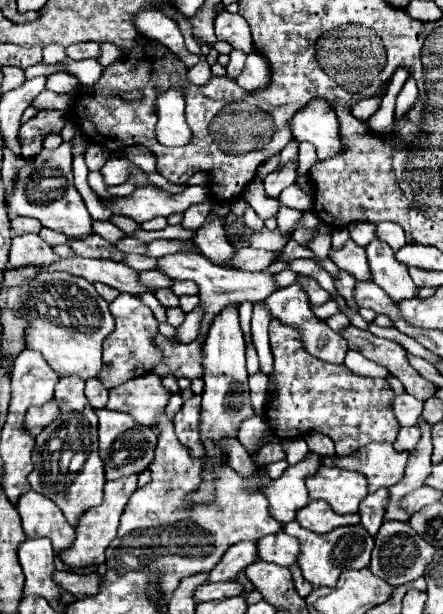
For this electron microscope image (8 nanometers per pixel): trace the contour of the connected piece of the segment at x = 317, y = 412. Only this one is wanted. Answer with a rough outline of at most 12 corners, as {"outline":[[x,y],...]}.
{"outline":[[270,322],[278,438],[322,432],[336,456],[394,442],[394,390]]}

